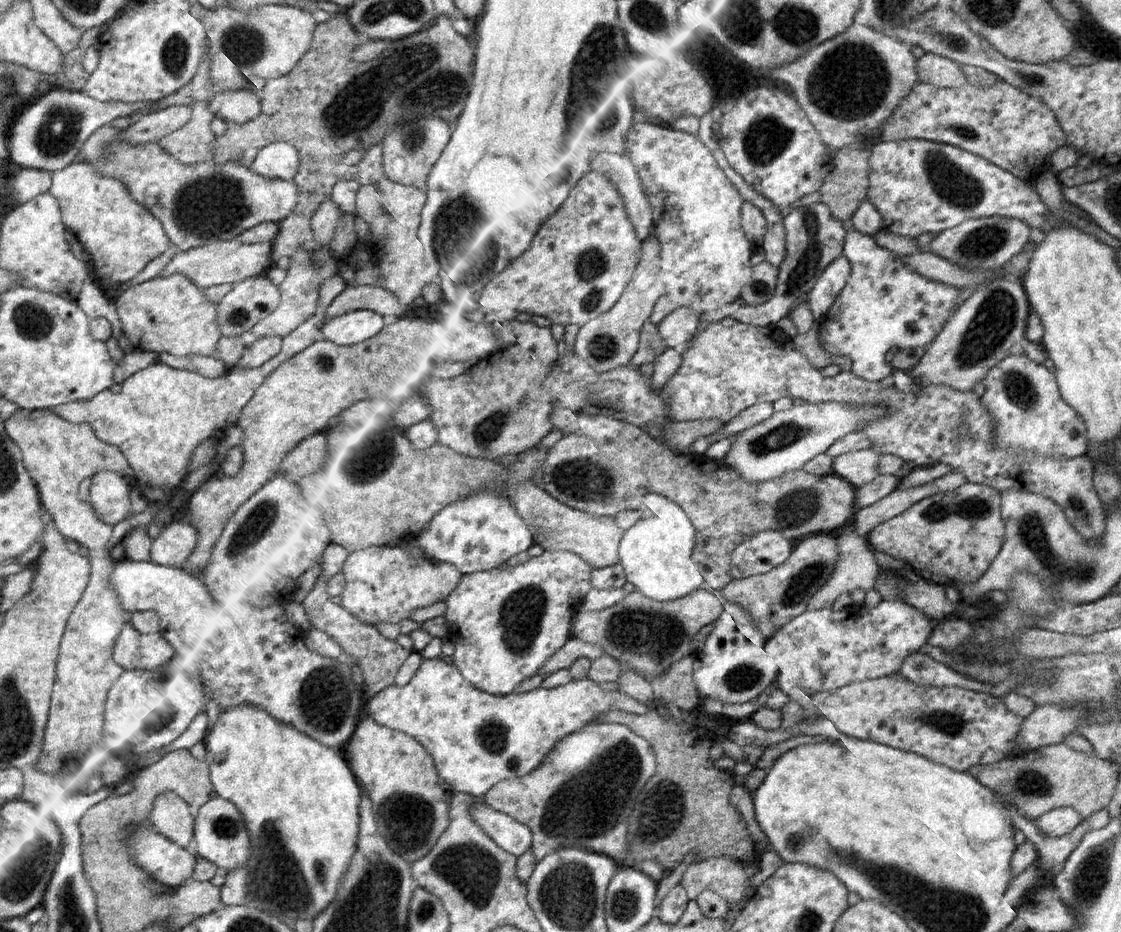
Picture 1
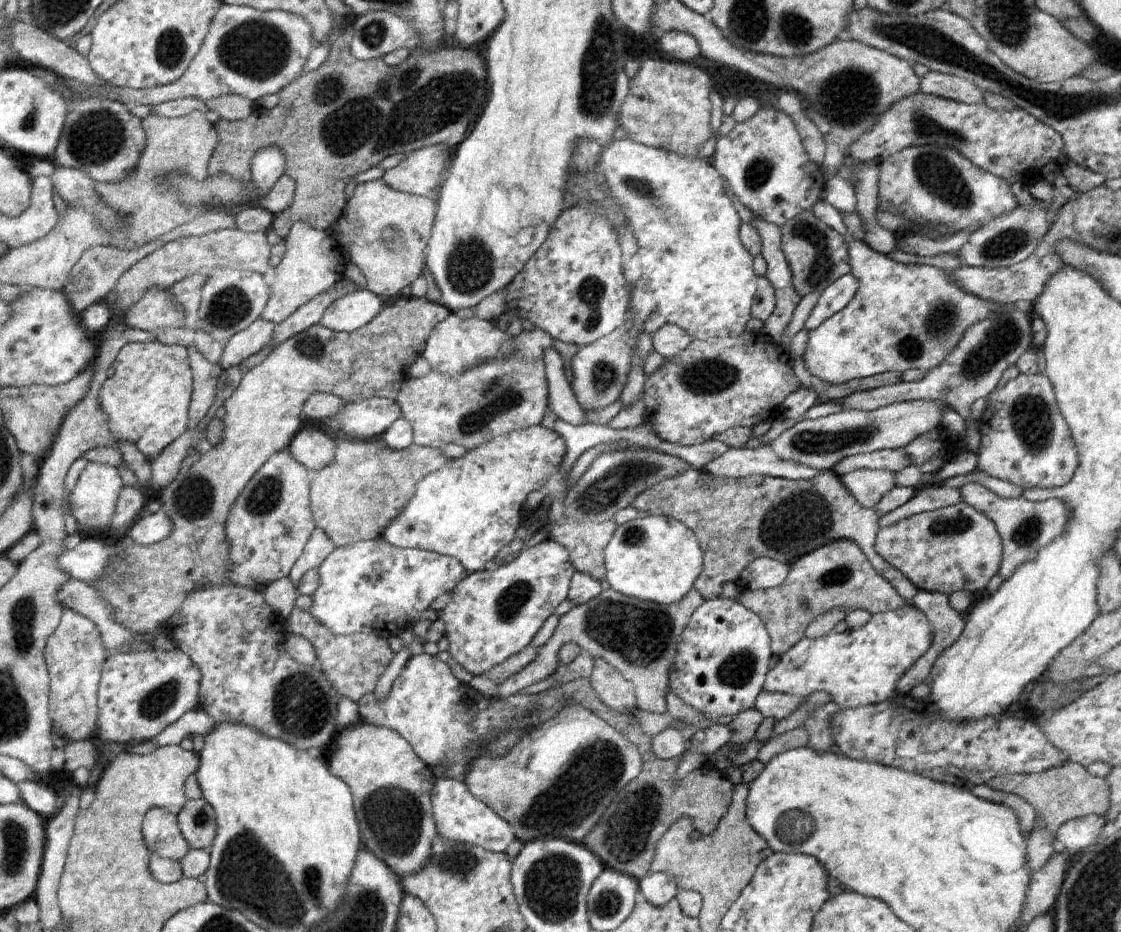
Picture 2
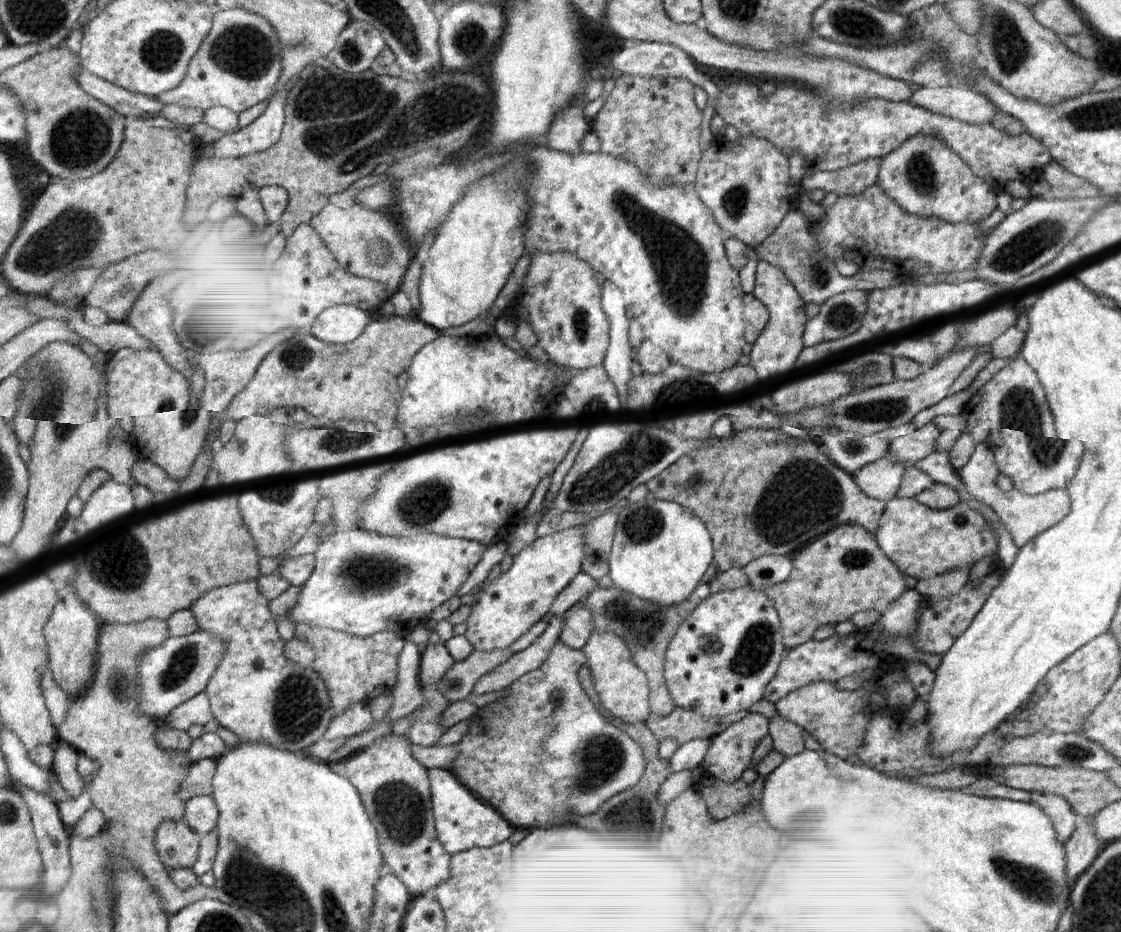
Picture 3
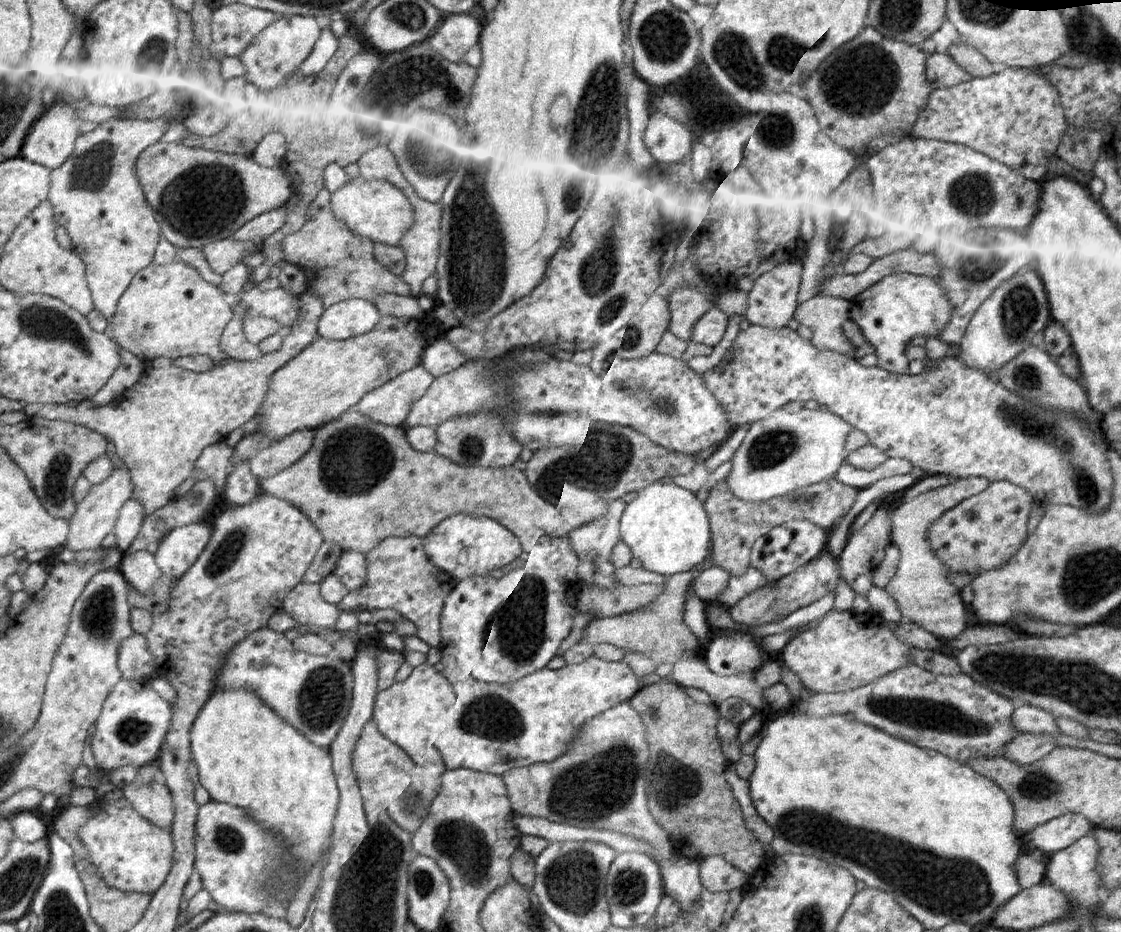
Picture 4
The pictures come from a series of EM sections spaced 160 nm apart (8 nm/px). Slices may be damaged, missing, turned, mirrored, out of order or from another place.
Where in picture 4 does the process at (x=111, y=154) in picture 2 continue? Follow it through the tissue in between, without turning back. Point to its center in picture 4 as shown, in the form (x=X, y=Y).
(x=200, y=196)

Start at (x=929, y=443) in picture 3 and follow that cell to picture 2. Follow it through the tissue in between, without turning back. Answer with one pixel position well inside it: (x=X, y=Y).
(x=893, y=460)

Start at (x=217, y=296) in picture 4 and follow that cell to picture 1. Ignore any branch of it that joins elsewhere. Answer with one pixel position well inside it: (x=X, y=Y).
(x=171, y=316)

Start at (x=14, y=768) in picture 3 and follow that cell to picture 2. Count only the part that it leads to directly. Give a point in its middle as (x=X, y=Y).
(x=39, y=797)

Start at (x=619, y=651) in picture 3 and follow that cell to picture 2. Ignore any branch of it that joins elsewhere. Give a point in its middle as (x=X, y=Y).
(x=612, y=687)

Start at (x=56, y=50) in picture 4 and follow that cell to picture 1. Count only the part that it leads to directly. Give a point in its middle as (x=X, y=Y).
(x=48, y=19)

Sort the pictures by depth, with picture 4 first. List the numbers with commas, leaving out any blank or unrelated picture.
4, 1, 2, 3

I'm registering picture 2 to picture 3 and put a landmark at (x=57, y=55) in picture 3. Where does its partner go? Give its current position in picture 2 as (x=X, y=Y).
(x=69, y=54)

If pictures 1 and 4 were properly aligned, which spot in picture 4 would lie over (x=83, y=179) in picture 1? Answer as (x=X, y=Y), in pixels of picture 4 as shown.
(x=78, y=178)

